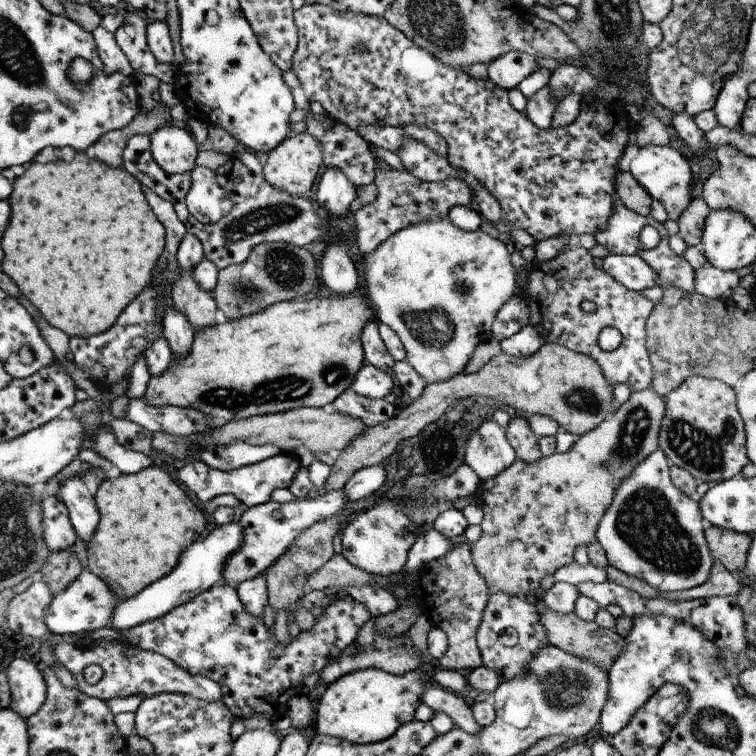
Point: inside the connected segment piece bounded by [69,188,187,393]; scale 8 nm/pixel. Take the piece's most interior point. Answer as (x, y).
(107, 358)

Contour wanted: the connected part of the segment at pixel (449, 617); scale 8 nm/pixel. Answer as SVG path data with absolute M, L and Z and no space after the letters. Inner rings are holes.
M463 537L455 539L453 547L446 555L433 559L418 570L420 592L415 596L415 604L422 608L422 612L428 617L432 627L441 629L448 636L448 650L436 659L436 666L467 673L482 665L480 649L476 644L476 634L483 617L484 608L489 600L490 591L484 577L476 570L472 562L472 544Z

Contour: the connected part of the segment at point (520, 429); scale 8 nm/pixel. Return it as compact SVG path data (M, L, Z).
M513 415L512 420L505 429L506 438L515 450L518 460L532 464L542 458L539 448L539 438L528 428L528 422Z

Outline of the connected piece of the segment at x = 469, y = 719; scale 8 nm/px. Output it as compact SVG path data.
M434 686L424 690L421 702L427 704L435 712L443 712L450 716L456 726L468 734L480 734L483 726L476 724L472 709L465 699L452 694L444 687Z

